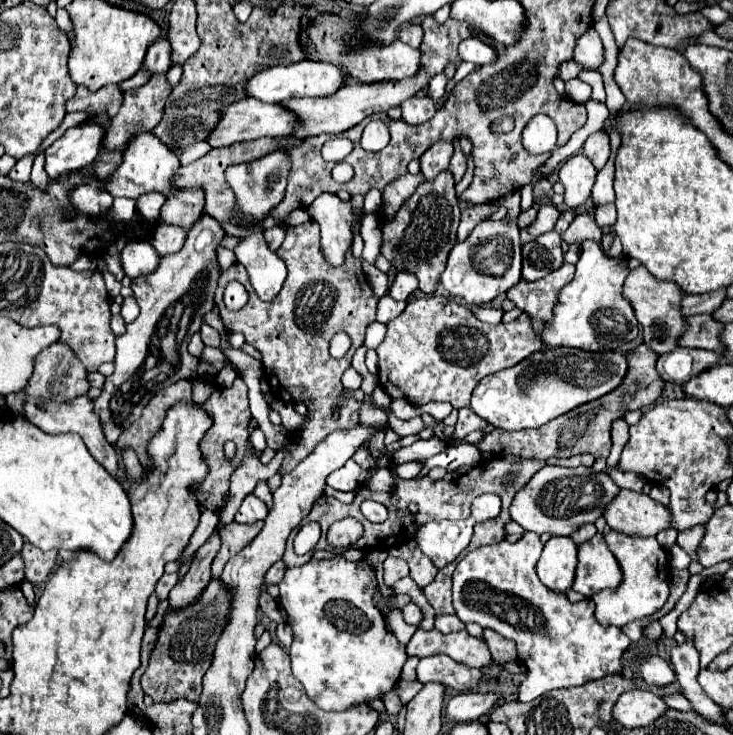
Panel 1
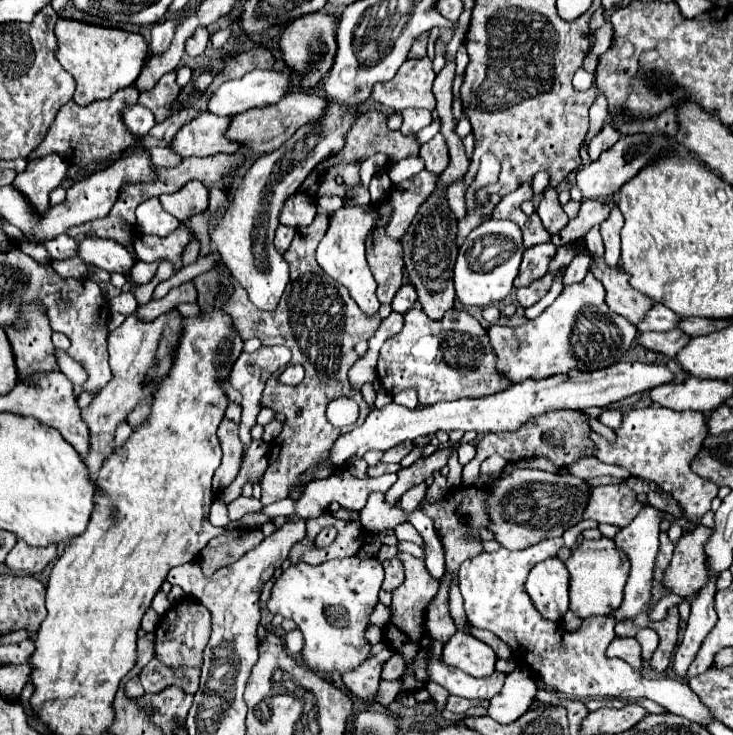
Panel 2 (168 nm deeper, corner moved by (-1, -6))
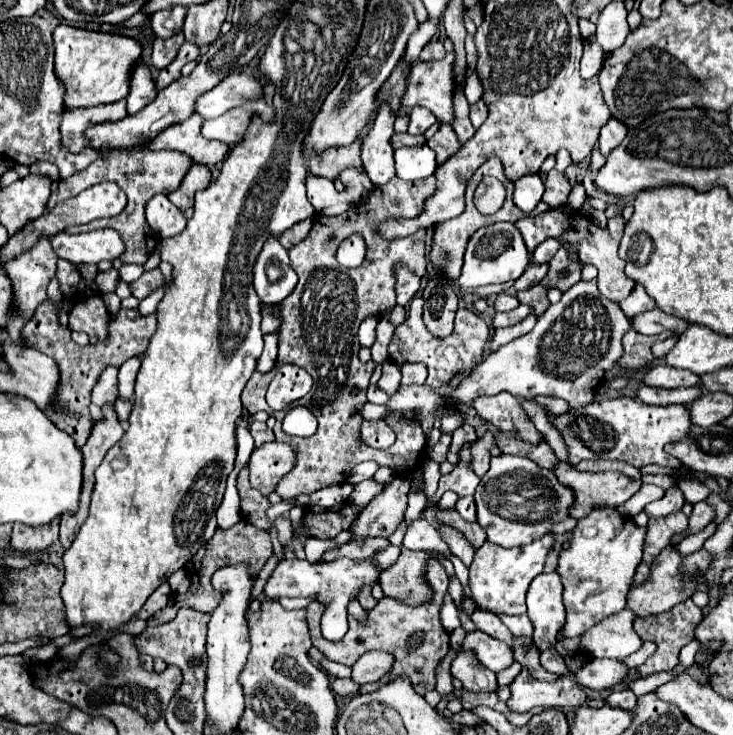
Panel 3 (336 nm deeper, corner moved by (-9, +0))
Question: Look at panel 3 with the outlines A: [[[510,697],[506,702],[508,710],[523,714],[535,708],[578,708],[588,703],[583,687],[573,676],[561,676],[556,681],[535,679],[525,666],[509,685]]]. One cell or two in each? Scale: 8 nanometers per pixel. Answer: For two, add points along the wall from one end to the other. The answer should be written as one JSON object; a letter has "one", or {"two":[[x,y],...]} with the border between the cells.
{"A":"one"}

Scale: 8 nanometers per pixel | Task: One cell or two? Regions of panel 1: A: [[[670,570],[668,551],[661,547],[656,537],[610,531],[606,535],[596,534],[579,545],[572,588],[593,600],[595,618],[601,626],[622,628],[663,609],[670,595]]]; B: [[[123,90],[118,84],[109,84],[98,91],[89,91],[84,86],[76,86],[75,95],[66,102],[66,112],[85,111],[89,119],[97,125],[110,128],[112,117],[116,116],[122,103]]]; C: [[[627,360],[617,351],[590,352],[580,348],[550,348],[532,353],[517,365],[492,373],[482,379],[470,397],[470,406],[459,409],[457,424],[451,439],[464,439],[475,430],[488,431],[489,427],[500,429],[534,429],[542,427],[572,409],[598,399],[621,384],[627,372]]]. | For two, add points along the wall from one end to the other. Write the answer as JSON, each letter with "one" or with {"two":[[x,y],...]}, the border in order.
{"A":{"two":[[604,535],[607,548],[619,565],[621,579],[615,587],[602,588],[590,598]]},"B":"one","C":{"two":[[469,407],[482,416],[490,426]]}}

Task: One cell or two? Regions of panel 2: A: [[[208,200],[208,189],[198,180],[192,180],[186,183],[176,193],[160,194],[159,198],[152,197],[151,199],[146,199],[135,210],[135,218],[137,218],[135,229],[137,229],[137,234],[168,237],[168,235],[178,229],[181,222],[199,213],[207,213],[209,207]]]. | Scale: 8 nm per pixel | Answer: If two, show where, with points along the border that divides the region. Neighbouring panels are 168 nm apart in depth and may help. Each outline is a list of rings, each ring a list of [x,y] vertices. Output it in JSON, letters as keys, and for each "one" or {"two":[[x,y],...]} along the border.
{"A":{"two":[[159,198],[161,206],[180,222]]}}

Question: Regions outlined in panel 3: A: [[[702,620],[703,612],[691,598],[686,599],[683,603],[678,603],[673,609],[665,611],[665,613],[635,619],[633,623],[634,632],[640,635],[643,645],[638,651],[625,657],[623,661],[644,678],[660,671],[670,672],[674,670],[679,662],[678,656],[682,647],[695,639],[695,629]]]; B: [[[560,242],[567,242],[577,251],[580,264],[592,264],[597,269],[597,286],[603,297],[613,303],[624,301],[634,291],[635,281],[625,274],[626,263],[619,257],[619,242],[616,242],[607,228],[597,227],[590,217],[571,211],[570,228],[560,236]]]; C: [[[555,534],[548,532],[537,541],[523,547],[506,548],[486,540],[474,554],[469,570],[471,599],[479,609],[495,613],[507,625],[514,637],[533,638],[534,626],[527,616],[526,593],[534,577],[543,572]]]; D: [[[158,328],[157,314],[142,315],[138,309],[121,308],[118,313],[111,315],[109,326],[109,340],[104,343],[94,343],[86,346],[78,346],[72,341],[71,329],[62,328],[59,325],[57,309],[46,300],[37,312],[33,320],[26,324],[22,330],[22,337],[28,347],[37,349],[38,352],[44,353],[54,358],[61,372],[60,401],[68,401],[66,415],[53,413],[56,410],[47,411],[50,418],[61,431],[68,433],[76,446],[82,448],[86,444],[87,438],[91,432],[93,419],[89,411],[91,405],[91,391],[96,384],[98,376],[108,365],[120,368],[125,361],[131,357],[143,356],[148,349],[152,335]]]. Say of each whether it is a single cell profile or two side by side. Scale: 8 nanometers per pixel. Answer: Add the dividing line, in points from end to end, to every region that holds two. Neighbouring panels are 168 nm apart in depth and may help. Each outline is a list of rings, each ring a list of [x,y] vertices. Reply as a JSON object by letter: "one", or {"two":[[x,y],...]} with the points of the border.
{"A":{"two":[[643,642],[648,639],[652,640],[656,647],[636,671]]},"B":"one","C":{"two":[[526,613],[524,612],[519,615],[497,615]]},"D":"one"}

